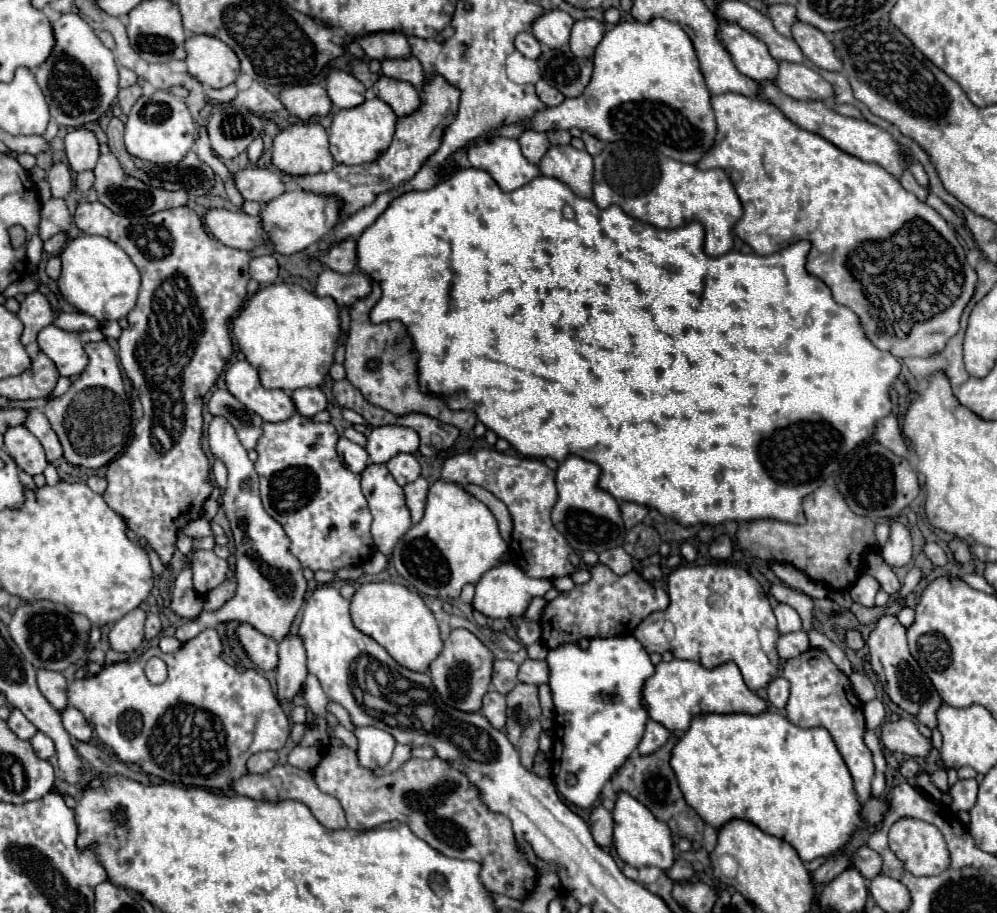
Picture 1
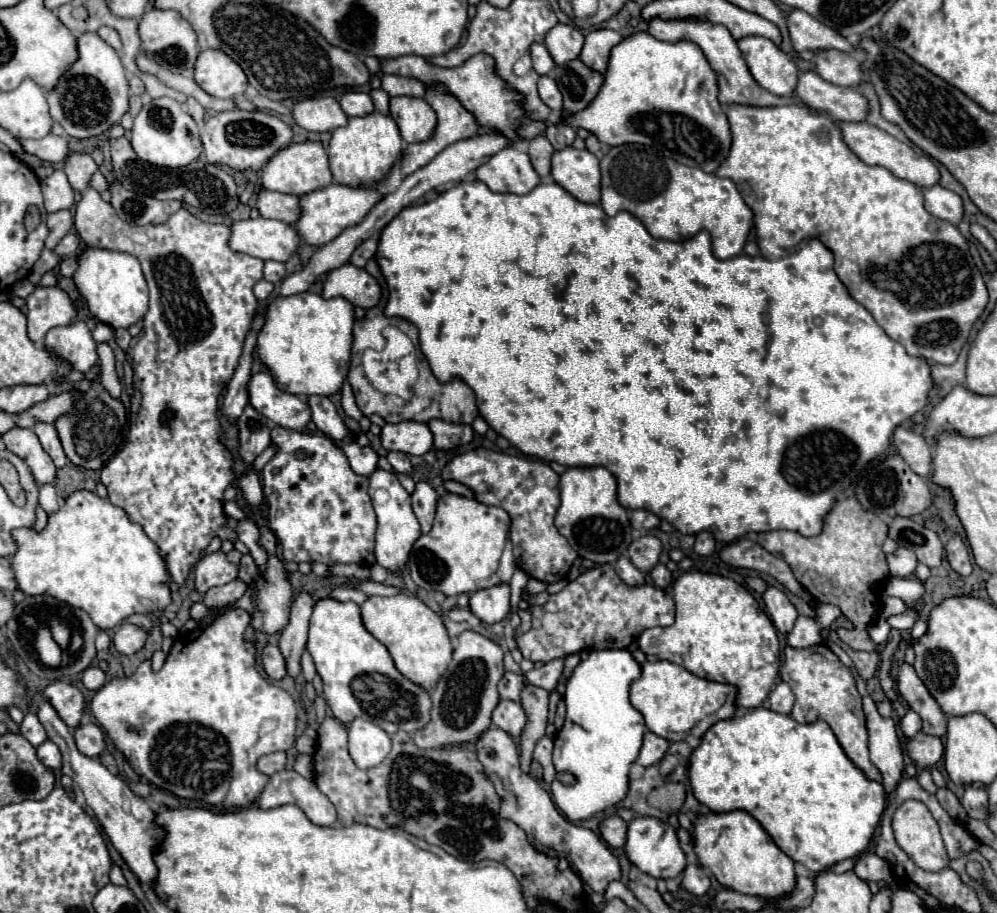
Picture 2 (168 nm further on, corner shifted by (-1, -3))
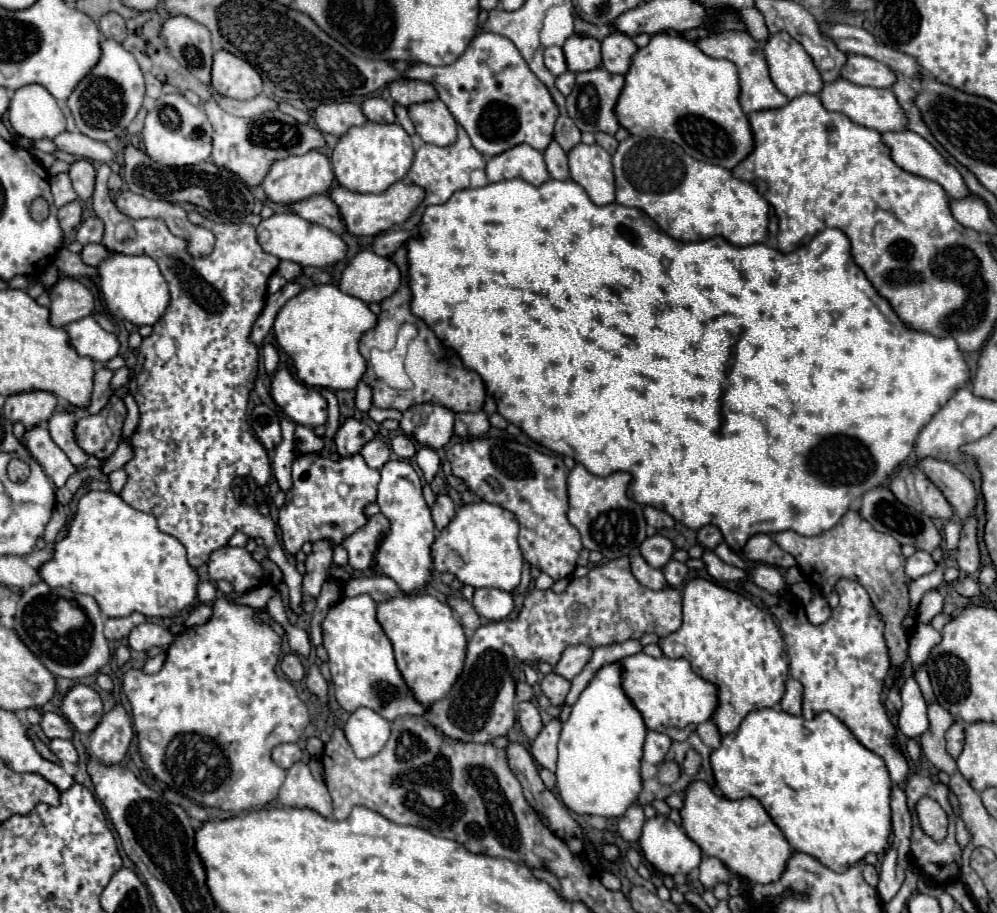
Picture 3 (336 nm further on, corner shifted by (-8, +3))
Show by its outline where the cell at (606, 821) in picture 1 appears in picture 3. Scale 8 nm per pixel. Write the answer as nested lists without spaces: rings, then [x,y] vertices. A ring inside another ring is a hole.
[[[638,803],[630,805],[628,811],[618,819],[618,833],[624,841],[628,843],[636,843],[638,837],[640,837],[640,831],[642,831],[642,825],[644,825],[646,817],[644,817],[644,811]]]

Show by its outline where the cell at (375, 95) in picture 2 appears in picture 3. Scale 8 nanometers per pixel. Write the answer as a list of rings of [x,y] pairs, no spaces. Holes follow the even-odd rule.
[[[392,103],[392,107],[394,107],[394,113],[396,113],[396,121],[398,121],[410,135],[414,135],[414,125],[412,125],[412,121],[410,121],[410,117],[408,117],[406,107],[404,107],[404,105],[396,105],[396,103]]]

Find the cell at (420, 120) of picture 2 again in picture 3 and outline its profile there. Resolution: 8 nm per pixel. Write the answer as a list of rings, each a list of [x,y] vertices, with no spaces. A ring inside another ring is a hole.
[[[424,101],[408,107],[408,115],[414,123],[416,135],[432,145],[450,145],[456,139],[456,119],[450,115],[448,107],[440,101]]]

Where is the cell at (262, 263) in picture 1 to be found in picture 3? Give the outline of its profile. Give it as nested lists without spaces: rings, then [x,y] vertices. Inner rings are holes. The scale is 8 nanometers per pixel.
[[[280,261],[280,265],[278,265],[278,273],[284,279],[294,279],[294,277],[300,275],[300,271],[302,271],[302,267],[298,263],[294,263],[294,261]]]

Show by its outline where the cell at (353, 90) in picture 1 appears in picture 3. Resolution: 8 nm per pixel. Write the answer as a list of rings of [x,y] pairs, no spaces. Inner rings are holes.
[[[370,97],[362,103],[362,113],[376,123],[394,123],[394,111],[382,97]]]

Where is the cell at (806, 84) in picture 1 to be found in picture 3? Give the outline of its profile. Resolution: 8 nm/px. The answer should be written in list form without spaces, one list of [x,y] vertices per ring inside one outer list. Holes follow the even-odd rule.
[[[836,79],[834,83],[826,83],[824,89],[820,91],[820,101],[828,111],[840,111],[844,115],[848,115],[854,123],[876,129],[880,133],[886,131],[902,131],[906,127],[906,117],[894,97],[894,93],[890,89],[876,89],[876,87],[860,87],[854,85],[846,79]]]

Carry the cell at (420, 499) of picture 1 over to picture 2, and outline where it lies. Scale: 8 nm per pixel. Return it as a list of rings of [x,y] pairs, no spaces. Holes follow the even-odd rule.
[[[417,483],[415,493],[411,495],[413,499],[413,511],[421,523],[421,531],[429,533],[433,527],[433,519],[435,519],[435,507],[439,501],[439,495],[433,491],[431,485],[427,483]]]

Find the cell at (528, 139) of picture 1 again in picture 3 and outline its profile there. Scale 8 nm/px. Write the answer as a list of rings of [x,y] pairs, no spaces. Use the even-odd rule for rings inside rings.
[[[552,141],[542,151],[542,155],[544,155],[546,167],[548,167],[548,173],[552,179],[568,179],[568,157],[556,141]]]

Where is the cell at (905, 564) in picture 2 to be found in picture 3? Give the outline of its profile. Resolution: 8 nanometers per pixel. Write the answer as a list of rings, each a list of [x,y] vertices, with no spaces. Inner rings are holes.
[[[916,551],[912,557],[906,559],[906,573],[910,579],[918,579],[918,577],[930,573],[934,567],[936,567],[936,563],[932,561],[930,553],[924,553],[924,551]]]

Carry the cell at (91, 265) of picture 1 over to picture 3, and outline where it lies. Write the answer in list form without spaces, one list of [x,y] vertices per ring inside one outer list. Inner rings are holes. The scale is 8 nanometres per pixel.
[[[112,253],[100,263],[98,277],[100,277],[100,291],[104,295],[108,311],[114,317],[126,319],[136,327],[154,325],[162,317],[162,313],[170,301],[168,285],[156,265],[156,261],[150,259],[148,255]]]

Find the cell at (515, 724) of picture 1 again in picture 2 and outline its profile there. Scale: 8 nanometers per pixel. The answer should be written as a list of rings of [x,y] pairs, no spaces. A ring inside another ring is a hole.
[[[527,685],[521,691],[521,705],[525,707],[527,713],[527,725],[521,735],[521,769],[529,773],[533,747],[545,735],[545,727],[547,727],[549,691],[535,685]]]

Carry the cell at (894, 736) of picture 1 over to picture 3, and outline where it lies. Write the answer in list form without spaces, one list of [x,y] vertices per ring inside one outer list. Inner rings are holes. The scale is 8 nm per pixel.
[[[954,723],[946,733],[946,751],[956,759],[964,747],[964,725]]]

